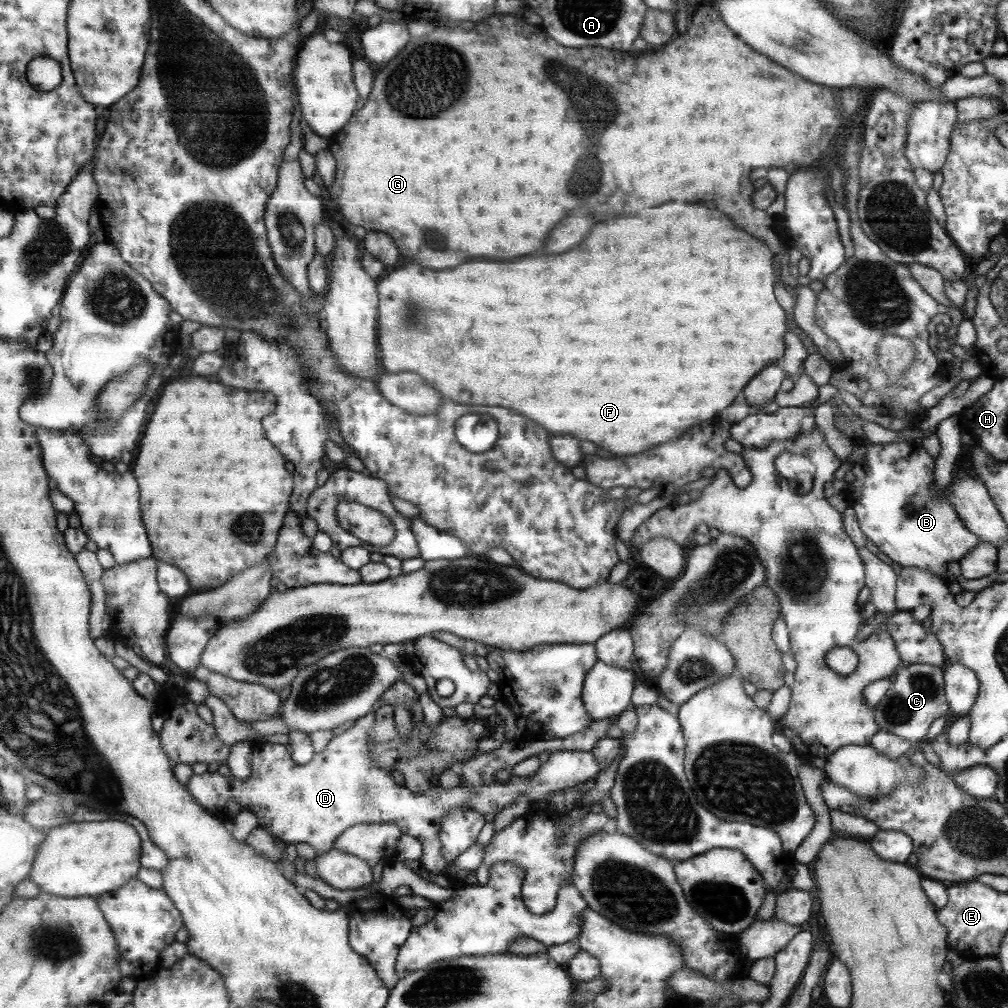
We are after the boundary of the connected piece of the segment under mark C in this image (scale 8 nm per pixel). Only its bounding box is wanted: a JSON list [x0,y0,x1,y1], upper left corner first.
[873,664,947,743]

